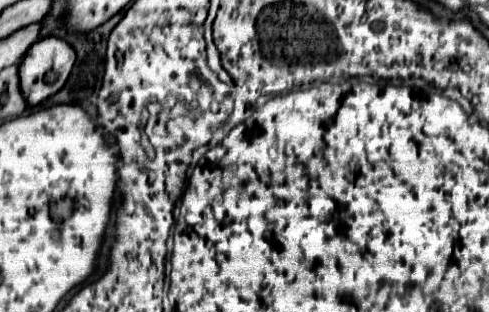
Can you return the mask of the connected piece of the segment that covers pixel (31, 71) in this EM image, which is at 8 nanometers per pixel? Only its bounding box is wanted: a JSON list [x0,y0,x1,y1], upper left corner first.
[21,37,75,105]

